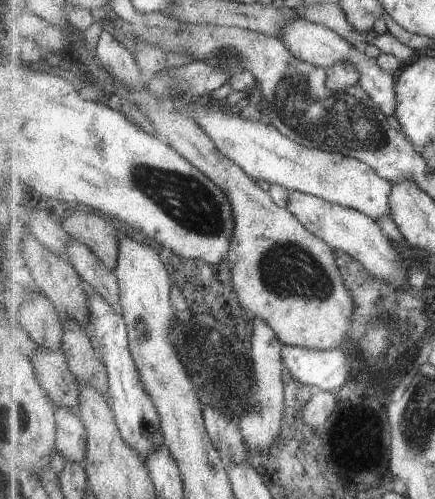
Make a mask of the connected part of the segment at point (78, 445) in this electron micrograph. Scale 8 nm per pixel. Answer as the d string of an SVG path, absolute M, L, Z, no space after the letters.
M57 407L57 452L72 463L87 461L88 430L77 412L70 407Z

